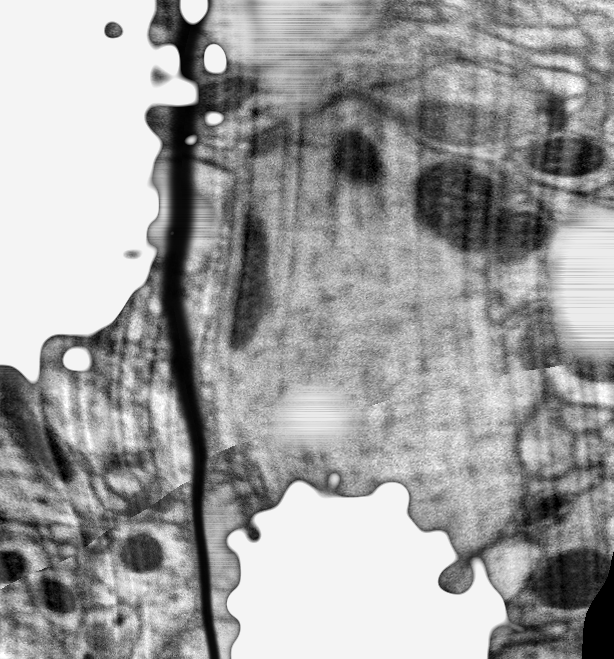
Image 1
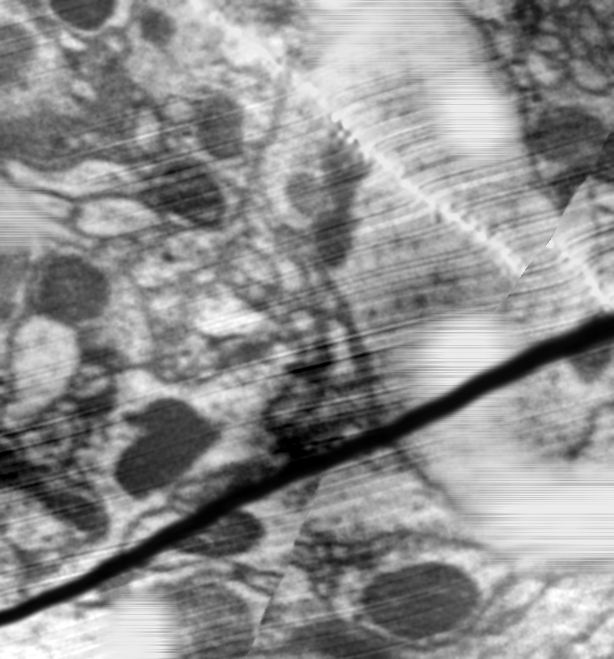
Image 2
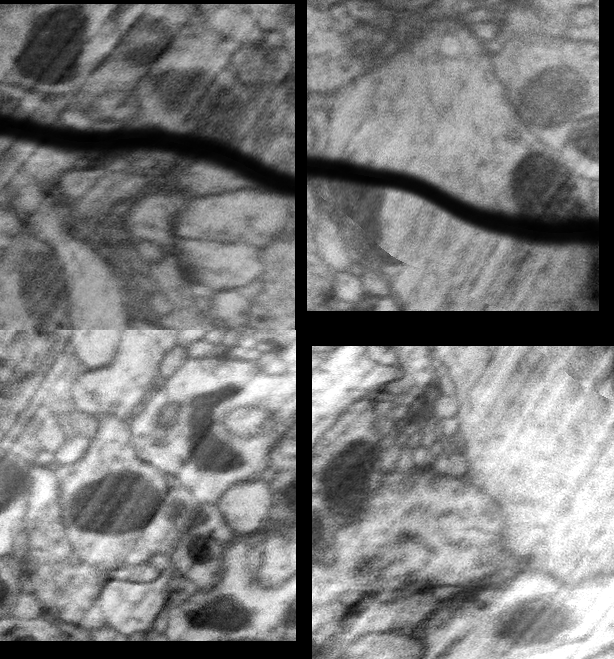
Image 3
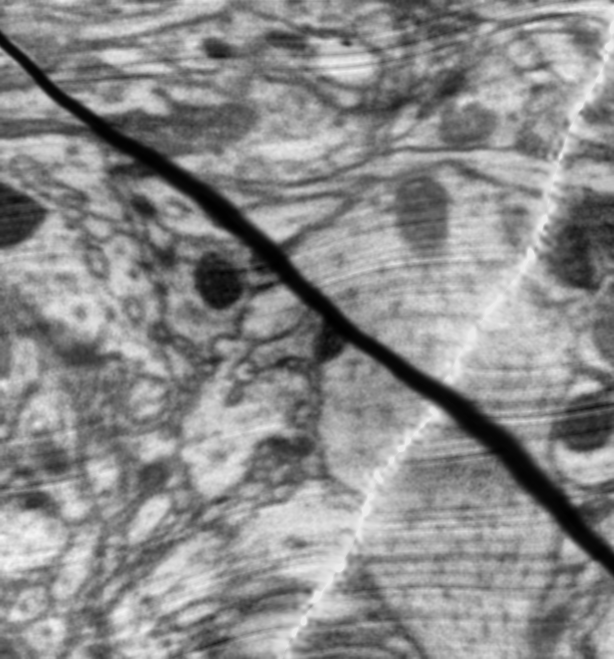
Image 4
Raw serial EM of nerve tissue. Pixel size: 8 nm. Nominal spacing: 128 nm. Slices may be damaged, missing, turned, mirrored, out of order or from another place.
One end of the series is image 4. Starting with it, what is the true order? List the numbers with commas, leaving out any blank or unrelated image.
4, 1, 3, 2

